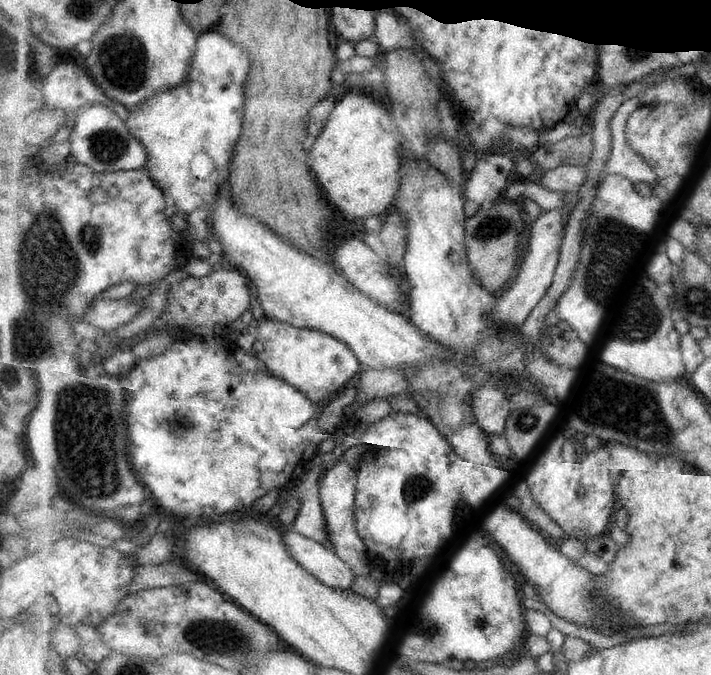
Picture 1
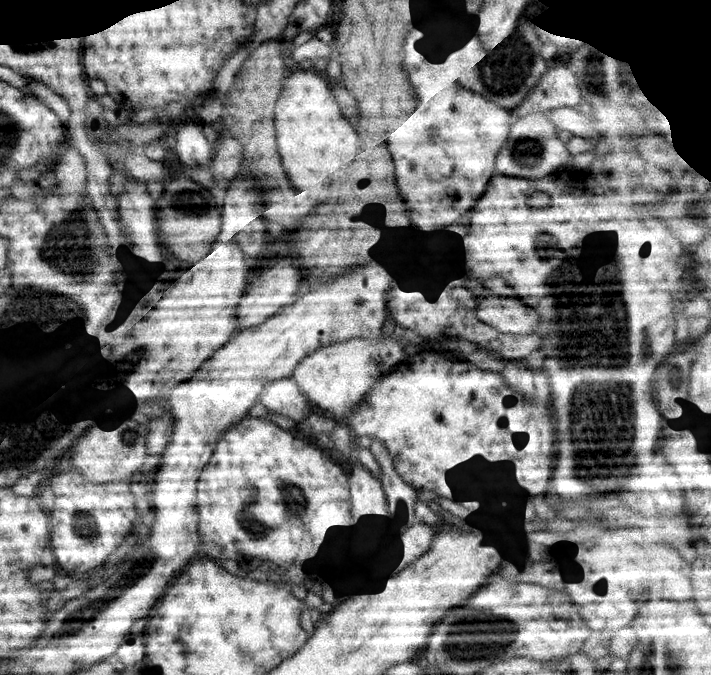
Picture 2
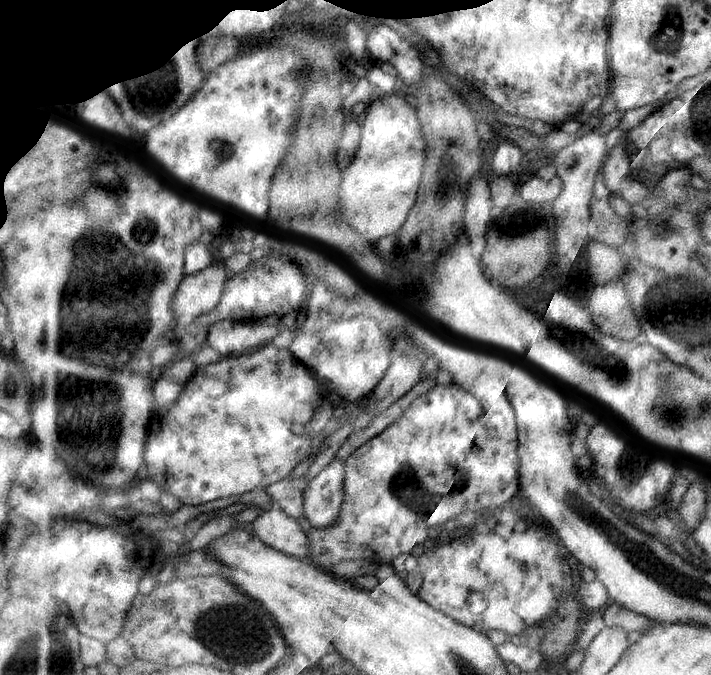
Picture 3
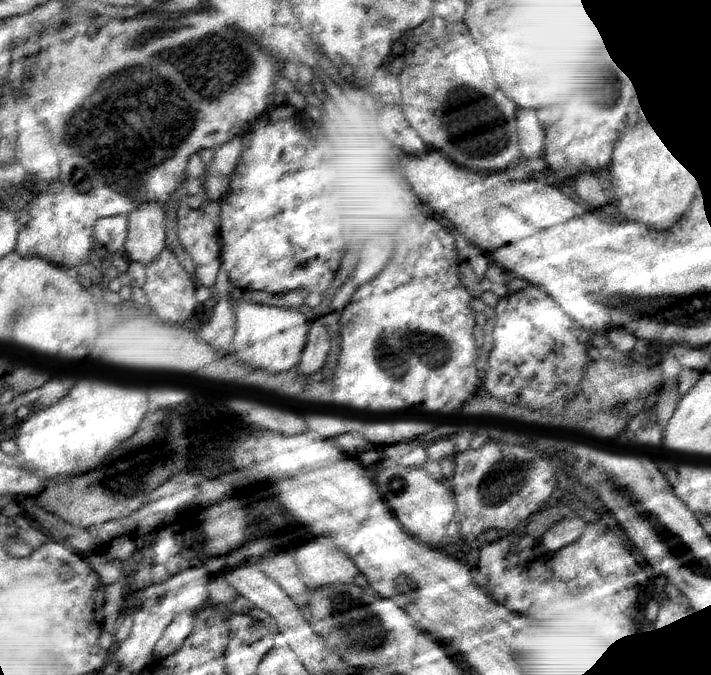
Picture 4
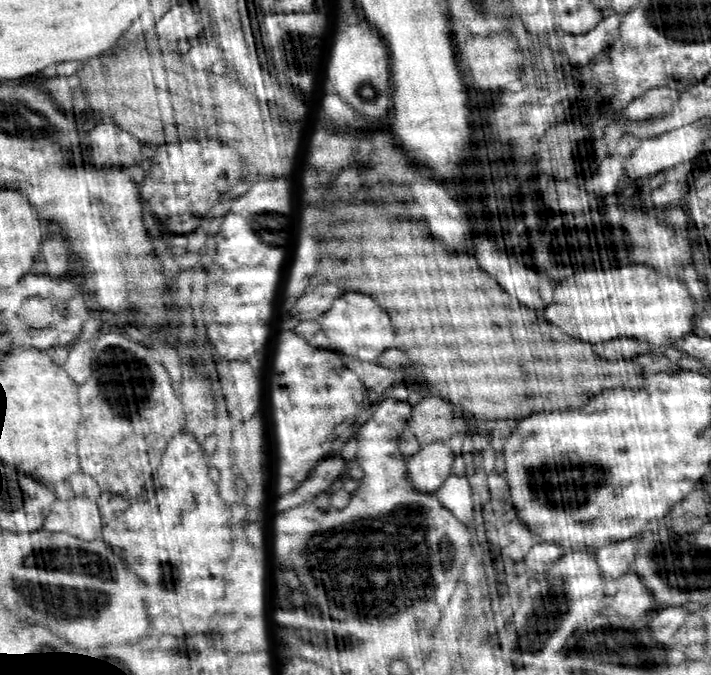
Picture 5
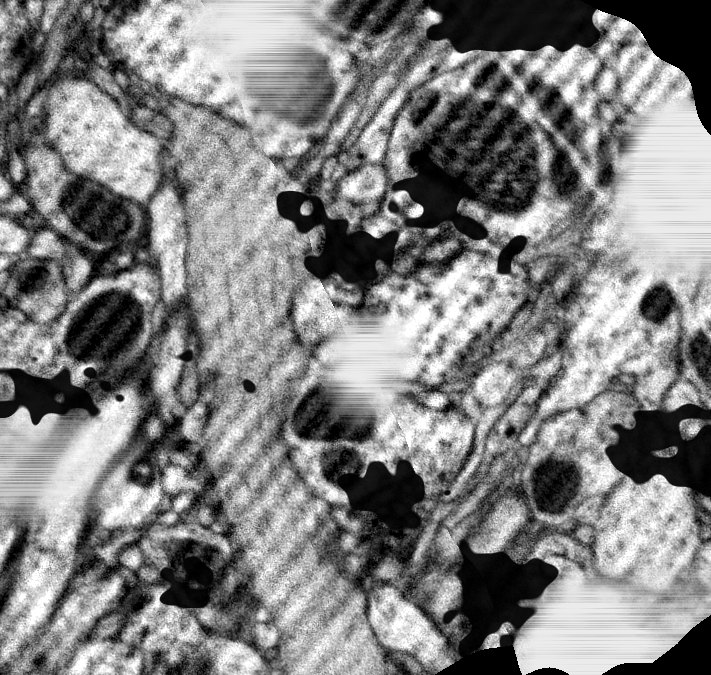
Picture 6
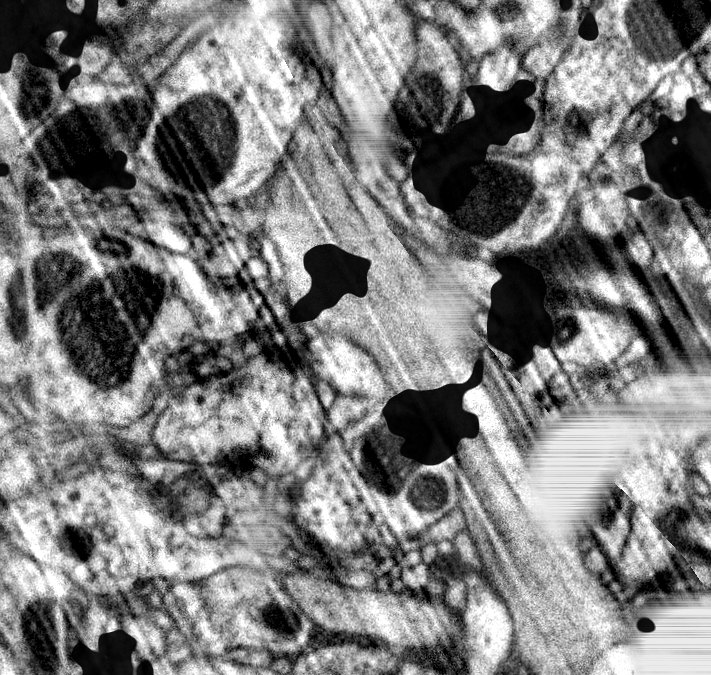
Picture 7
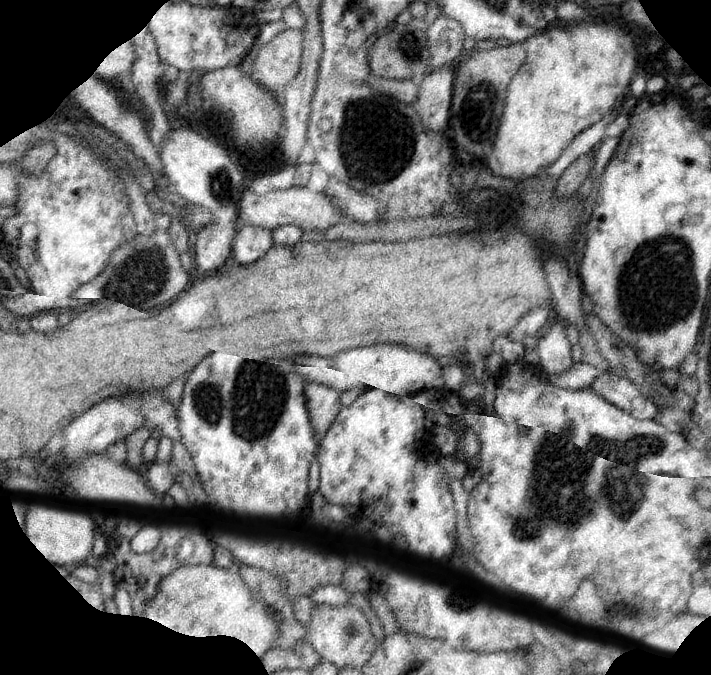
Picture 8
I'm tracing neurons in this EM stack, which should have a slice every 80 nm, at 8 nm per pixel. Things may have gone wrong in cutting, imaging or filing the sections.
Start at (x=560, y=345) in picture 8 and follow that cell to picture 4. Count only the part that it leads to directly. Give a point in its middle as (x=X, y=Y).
(x=147, y=238)

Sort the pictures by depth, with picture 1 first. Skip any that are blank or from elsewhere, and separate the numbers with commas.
1, 2, 3, 4, 5, 6, 7, 8

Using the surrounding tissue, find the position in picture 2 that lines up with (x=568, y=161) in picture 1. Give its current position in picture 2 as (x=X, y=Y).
(x=118, y=145)

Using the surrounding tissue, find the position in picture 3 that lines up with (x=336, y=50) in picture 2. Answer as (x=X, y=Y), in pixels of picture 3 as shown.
(x=351, y=84)

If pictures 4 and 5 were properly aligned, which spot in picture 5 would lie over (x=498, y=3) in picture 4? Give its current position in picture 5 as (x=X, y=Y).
(x=41, y=474)

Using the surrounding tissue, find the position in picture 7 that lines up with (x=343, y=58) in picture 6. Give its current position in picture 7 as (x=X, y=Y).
(x=142, y=156)

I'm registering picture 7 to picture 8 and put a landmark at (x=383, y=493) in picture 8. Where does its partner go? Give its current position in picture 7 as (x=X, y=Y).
(x=238, y=442)

